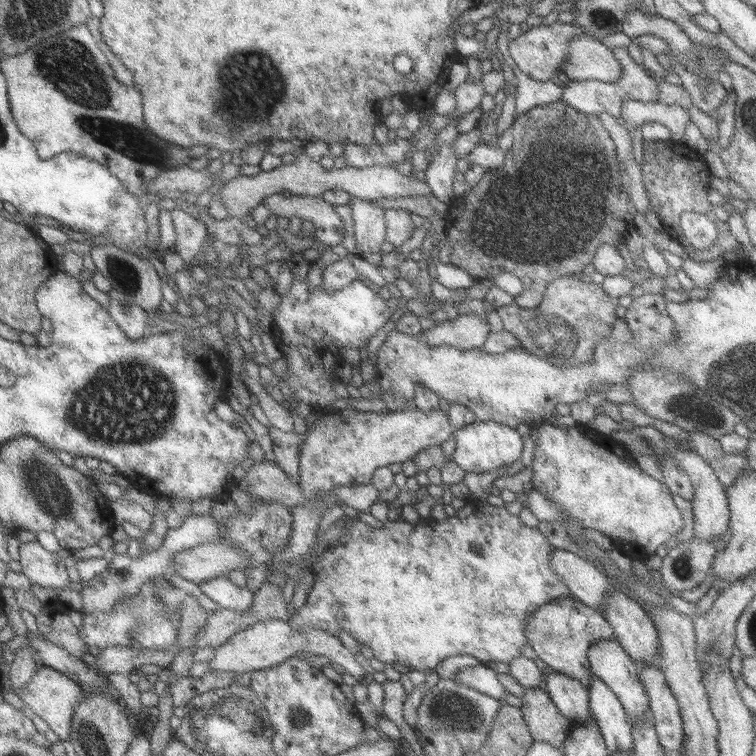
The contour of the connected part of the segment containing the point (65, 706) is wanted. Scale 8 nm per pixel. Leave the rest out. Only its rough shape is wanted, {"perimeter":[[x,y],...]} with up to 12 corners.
{"perimeter":[[41,666],[19,690],[29,713],[70,740],[86,694],[77,679]]}

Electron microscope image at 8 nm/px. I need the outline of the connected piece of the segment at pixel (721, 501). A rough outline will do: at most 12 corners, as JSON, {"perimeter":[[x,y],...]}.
{"perimeter":[[693,450],[672,457],[691,481],[693,537],[718,542],[728,531],[725,486]]}

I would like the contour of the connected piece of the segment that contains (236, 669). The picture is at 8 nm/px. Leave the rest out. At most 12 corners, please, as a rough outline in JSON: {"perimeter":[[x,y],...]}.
{"perimeter":[[291,620],[259,621],[215,650],[211,670],[279,666],[301,651],[366,683],[337,636]]}

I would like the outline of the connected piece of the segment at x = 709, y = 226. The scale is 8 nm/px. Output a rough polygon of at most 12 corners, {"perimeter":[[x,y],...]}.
{"perimeter":[[683,211],[680,233],[699,252],[713,245],[717,228],[705,214]]}

